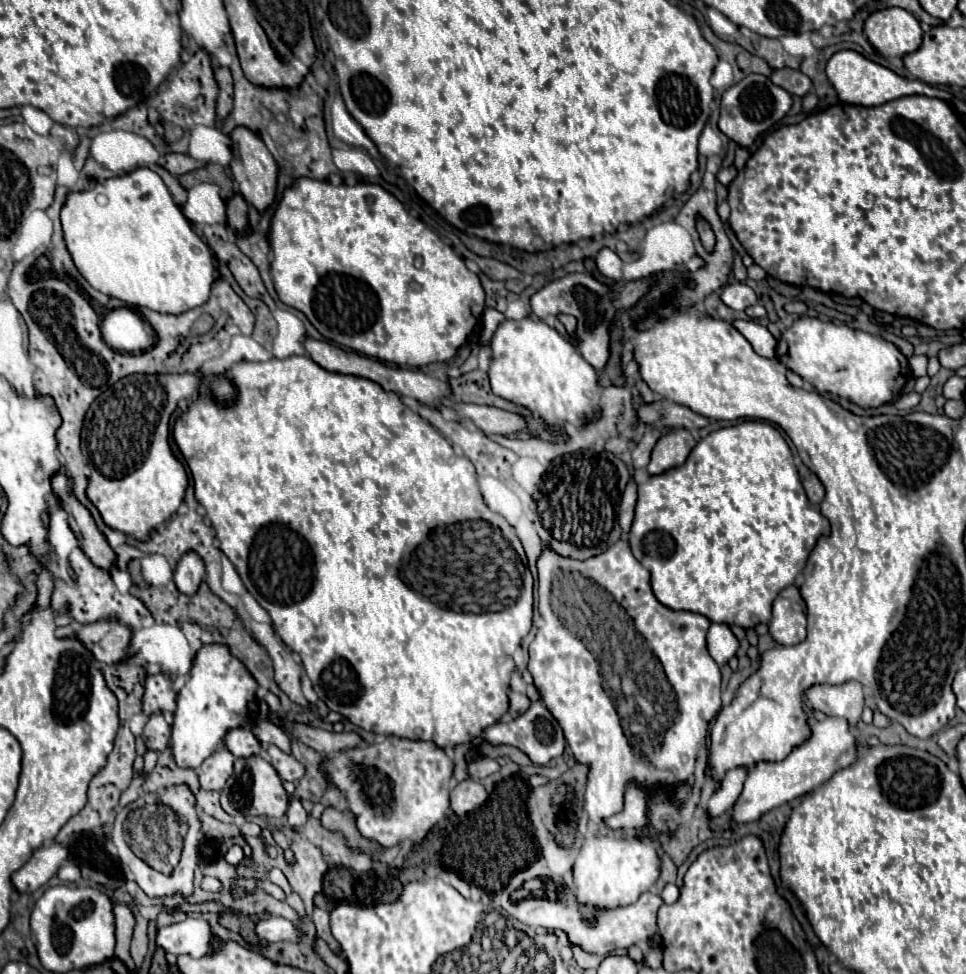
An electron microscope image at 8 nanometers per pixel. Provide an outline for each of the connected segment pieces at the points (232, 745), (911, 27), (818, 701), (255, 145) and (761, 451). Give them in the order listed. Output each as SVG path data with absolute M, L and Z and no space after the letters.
M235 728L235 732L227 732L227 750L237 758L251 758L261 754L261 742L251 730Z
M903 8L873 12L865 20L865 34L871 46L887 58L903 58L919 50L923 42L923 30L917 18Z
M853 680L841 686L815 684L805 690L805 700L813 710L821 710L827 716L847 718L855 728L863 710L863 688Z
M235 128L231 134L233 140L233 162L231 162L231 174L233 180L239 186L241 196L259 212L265 212L273 200L275 200L275 188L277 188L277 164L271 156L271 152L267 150L267 146L263 144L263 140L247 130L247 128Z
M745 420L739 426L721 428L717 432L711 432L707 438L699 440L699 444L691 450L687 462L681 468L673 468L661 476L647 478L645 484L639 486L639 498L635 506L635 520L629 532L629 546L633 556L649 570L651 574L651 588L655 598L671 608L671 610L687 610L707 616L711 622L727 624L727 626L739 626L739 628L755 628L757 624L765 624L771 620L771 604L777 598L777 594L791 586L797 578L797 574L805 568L807 556L811 548L815 546L817 538L829 532L827 518L821 516L821 512L811 506L811 502L805 496L805 490L801 486L797 468L793 464L793 454L785 442L785 438L779 434L779 430L771 423L761 420Z

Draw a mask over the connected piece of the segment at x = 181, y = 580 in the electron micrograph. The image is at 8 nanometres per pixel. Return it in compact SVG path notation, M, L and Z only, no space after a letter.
M187 550L175 566L173 582L177 584L179 592L191 596L197 592L199 582L203 580L203 574L205 574L205 564L203 564L201 556L195 550Z

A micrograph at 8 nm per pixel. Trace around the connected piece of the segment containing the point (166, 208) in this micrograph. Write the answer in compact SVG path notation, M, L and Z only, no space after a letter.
M137 168L129 174L109 178L105 184L95 184L93 190L69 194L61 210L61 224L77 270L95 290L161 314L183 314L207 302L215 280L213 254L193 232L189 220L181 214L167 186L153 170Z

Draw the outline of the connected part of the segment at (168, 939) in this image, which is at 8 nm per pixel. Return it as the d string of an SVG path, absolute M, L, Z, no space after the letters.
M187 918L185 922L163 926L157 932L157 944L175 956L189 954L193 958L201 958L211 952L213 932L207 920Z

